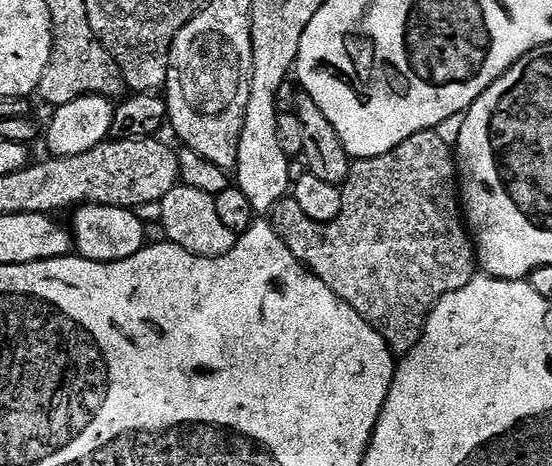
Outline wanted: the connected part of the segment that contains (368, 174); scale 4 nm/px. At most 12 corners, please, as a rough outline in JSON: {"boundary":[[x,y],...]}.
{"boundary":[[435,131],[364,158],[334,221],[271,224],[410,353],[475,276],[455,153]]}

